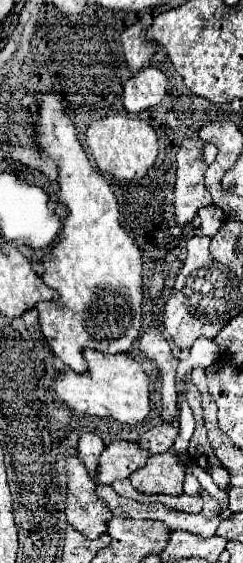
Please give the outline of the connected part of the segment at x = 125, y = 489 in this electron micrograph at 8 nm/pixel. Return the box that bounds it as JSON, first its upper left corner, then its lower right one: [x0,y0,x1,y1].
[113,478,133,498]

